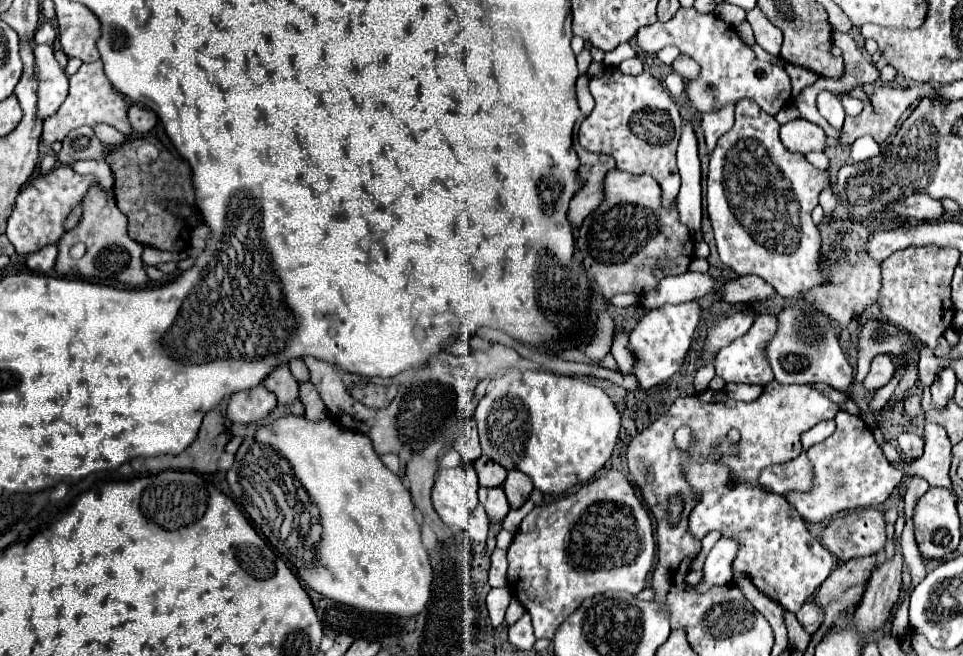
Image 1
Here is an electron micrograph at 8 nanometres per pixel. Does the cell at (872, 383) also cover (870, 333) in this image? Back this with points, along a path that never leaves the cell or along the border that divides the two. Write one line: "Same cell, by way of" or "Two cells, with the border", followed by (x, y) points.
Two cells, with the border (862, 383), (865, 380), (865, 377), (869, 374), (871, 361), (877, 355), (887, 354), (892, 356), (892, 358), (896, 359)

